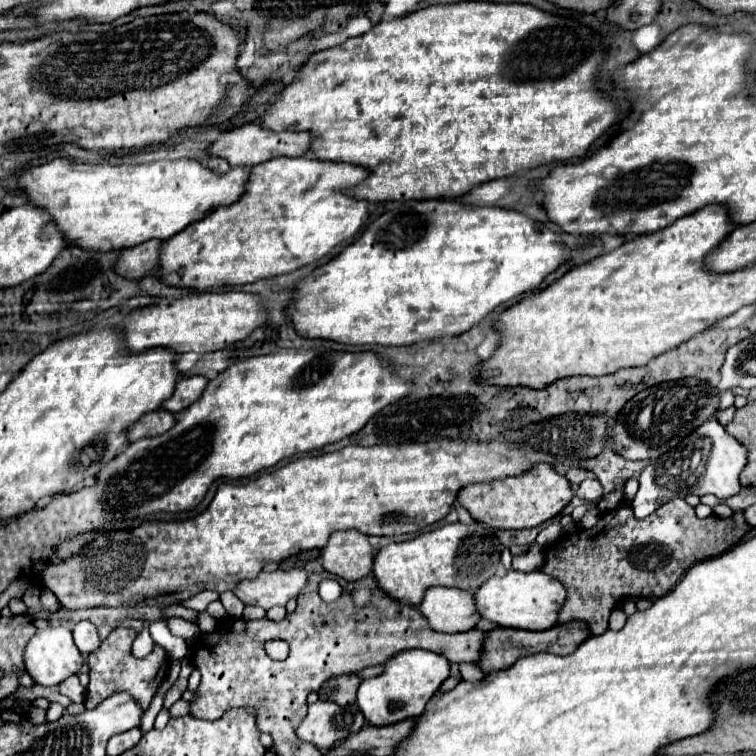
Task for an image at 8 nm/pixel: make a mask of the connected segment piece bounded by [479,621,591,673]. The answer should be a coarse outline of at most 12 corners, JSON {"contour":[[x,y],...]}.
{"contour":[[569,621],[547,631],[493,629],[483,643],[485,673],[521,655],[569,655],[591,637]]}

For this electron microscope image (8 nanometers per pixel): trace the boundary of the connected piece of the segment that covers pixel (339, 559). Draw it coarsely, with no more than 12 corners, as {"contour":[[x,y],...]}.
{"contour":[[337,531],[321,553],[325,571],[359,581],[375,549],[359,531]]}

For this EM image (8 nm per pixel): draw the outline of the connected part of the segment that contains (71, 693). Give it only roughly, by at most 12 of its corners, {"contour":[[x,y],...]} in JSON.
{"contour":[[67,677],[59,693],[73,703],[85,701],[85,689],[77,677]]}

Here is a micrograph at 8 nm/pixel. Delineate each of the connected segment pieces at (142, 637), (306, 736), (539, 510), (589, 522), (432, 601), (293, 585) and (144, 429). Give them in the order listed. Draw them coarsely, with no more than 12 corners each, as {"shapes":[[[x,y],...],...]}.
{"shapes":[[[144,626],[132,644],[132,653],[143,658],[154,645],[148,626]],[[309,705],[297,737],[327,751],[357,733],[357,705]],[[551,465],[467,485],[457,501],[493,529],[529,529],[575,497]],[[589,507],[581,527],[591,529],[599,521],[599,507]],[[431,587],[419,611],[431,629],[471,631],[475,593]],[[303,569],[261,571],[233,593],[245,605],[287,605],[307,585]],[[157,409],[127,429],[127,439],[155,437],[175,425],[173,413]]]}

